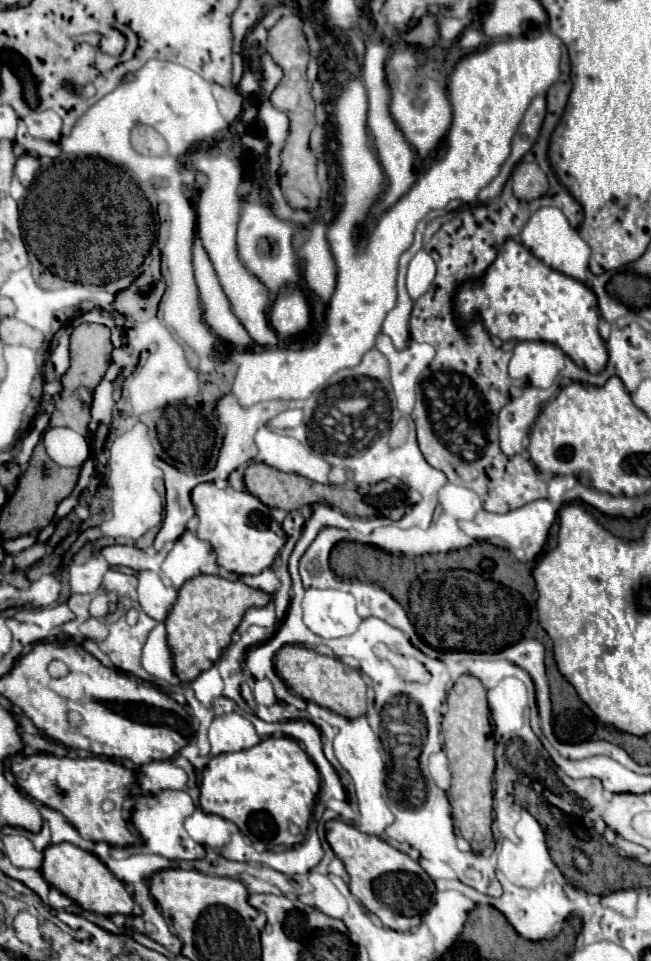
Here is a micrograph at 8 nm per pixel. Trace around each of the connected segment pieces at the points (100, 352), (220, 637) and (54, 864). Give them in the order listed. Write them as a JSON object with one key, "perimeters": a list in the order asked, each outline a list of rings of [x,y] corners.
{"perimeters":[[[[79,324],[73,330],[71,344],[69,344],[71,366],[61,378],[63,390],[61,390],[61,398],[59,398],[57,406],[55,406],[55,412],[51,414],[51,422],[49,422],[51,428],[65,426],[65,428],[71,428],[71,430],[75,430],[75,432],[79,432],[83,436],[89,434],[89,420],[91,420],[89,408],[91,408],[91,400],[93,400],[93,390],[101,382],[105,370],[111,364],[111,350],[113,350],[111,332],[109,332],[107,326]]],[[[195,576],[189,578],[181,588],[173,610],[169,612],[167,640],[173,650],[175,674],[181,682],[193,682],[203,670],[209,670],[219,658],[221,652],[231,644],[231,634],[237,630],[245,610],[257,606],[267,606],[271,596],[263,590],[255,590],[239,580],[231,582],[221,576]]],[[[51,844],[43,850],[43,866],[41,866],[41,874],[45,878],[45,882],[53,888],[57,888],[59,892],[63,892],[65,896],[69,896],[71,900],[79,902],[83,908],[97,912],[97,914],[105,914],[105,916],[113,916],[113,914],[141,914],[141,908],[135,904],[133,896],[125,890],[125,884],[115,878],[111,874],[111,870],[91,852],[77,848],[75,844]]]]}

